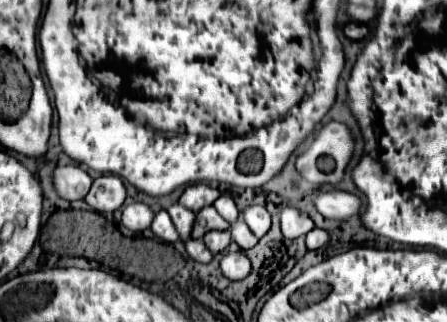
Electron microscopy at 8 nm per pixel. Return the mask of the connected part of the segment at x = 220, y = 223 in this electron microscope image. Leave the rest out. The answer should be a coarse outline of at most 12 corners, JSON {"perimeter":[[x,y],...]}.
{"perimeter":[[215,207],[197,213],[193,239],[203,239],[209,231],[229,231]]}

